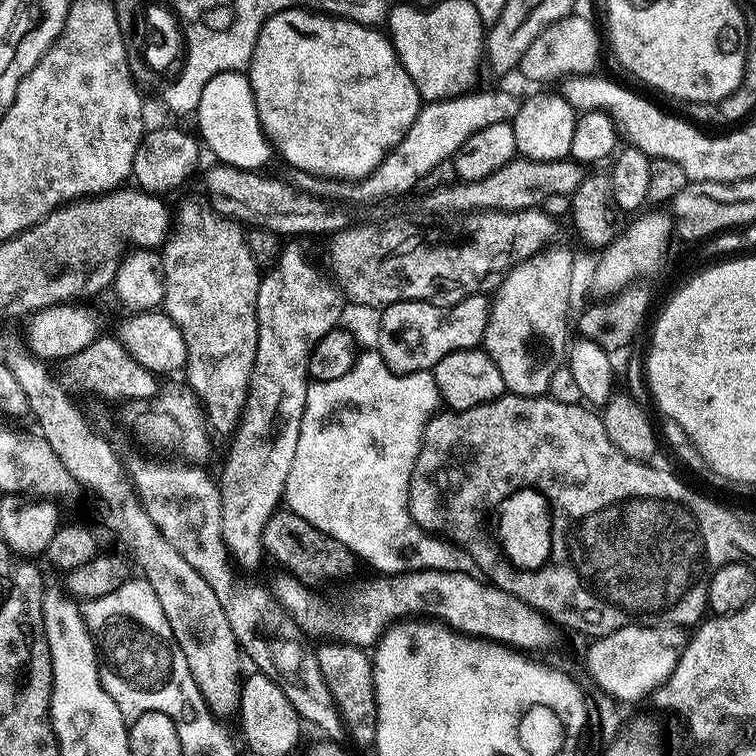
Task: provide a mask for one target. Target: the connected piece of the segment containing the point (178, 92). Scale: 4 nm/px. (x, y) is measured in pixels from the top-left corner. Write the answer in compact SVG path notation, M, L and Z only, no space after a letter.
M236 15L236 20L232 20L232 28L228 28L228 32L216 32L216 28L212 28L212 32L208 32L208 28L192 28L192 32L183 32L183 39L186 41L186 51L182 56L184 69L173 84L165 86L165 106L180 116L186 115L187 112L188 115L195 113L203 87L216 74L247 69L254 54L257 38L256 20L244 20L244 16L241 15Z

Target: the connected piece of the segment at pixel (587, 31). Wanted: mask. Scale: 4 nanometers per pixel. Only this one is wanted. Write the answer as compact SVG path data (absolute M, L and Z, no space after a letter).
M573 14L546 26L546 30L542 30L542 34L530 42L526 54L522 54L518 72L540 84L536 86L548 86L551 80L560 82L567 76L595 73L600 64L600 36L594 25L592 20Z

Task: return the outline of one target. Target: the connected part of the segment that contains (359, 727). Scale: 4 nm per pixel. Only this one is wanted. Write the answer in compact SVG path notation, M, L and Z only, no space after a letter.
M333 638L324 643L328 644L315 645L318 666L322 670L322 678L326 678L326 686L330 686L330 694L338 706L347 733L360 744L375 745L378 706L372 656L363 648L356 648L352 644L344 644Z

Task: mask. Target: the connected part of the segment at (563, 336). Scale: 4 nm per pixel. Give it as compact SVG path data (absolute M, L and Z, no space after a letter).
M549 246L543 252L529 256L527 260L513 263L513 268L504 276L496 300L491 301L488 326L484 331L483 351L502 370L502 382L513 396L542 396L547 393L554 370L562 367L566 360L566 349L570 339L570 316L568 299L572 296L572 256L564 248Z

